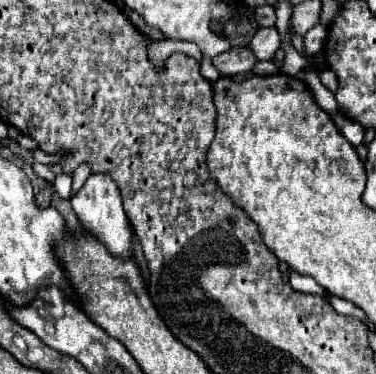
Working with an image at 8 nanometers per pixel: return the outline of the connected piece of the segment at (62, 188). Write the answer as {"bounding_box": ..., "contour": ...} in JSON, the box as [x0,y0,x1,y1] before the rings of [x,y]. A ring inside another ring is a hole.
{"bounding_box":[54,174,72,198],"contour":[[[60,174],[54,180],[54,190],[58,192],[60,198],[70,198],[72,196],[72,176],[68,174]]]}

